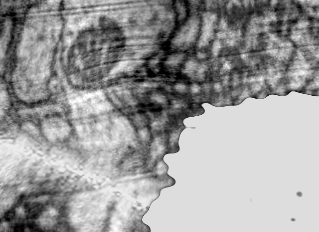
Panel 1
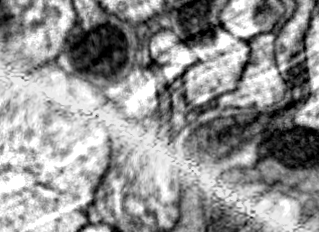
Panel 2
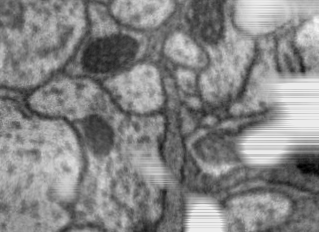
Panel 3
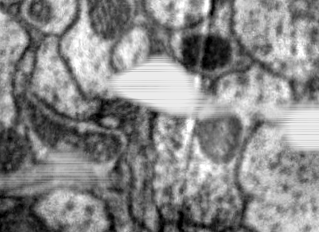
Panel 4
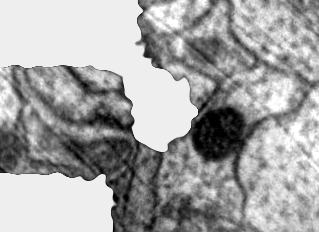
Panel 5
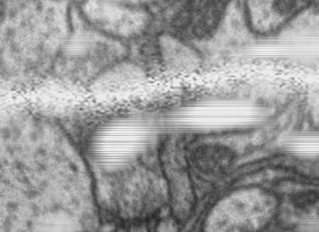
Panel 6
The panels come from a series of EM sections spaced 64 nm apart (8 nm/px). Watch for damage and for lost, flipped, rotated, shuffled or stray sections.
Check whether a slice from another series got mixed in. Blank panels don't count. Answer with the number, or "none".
1

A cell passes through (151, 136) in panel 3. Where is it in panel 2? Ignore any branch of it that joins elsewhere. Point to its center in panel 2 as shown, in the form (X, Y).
(140, 194)

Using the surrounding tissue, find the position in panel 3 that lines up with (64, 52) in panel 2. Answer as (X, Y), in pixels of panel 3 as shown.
(74, 60)

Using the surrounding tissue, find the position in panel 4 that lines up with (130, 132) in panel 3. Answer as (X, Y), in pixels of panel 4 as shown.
(184, 133)

